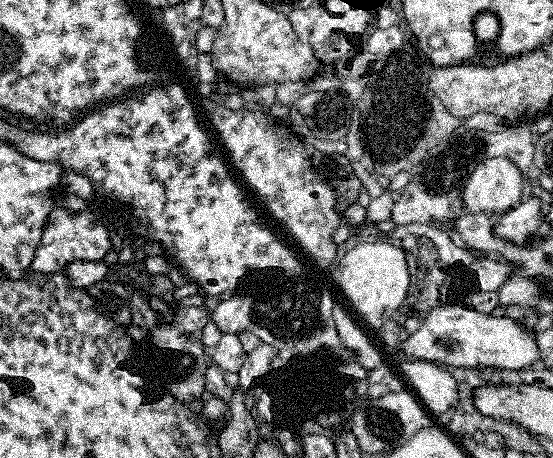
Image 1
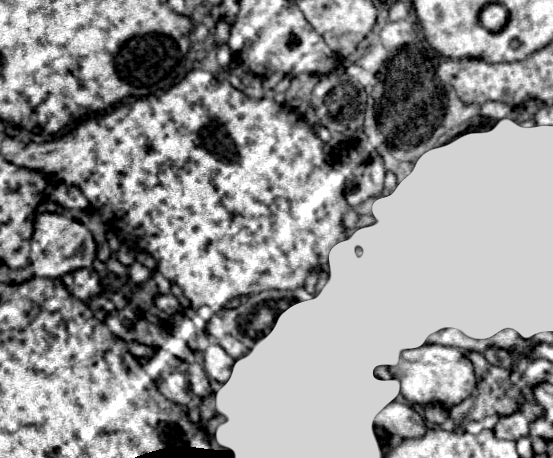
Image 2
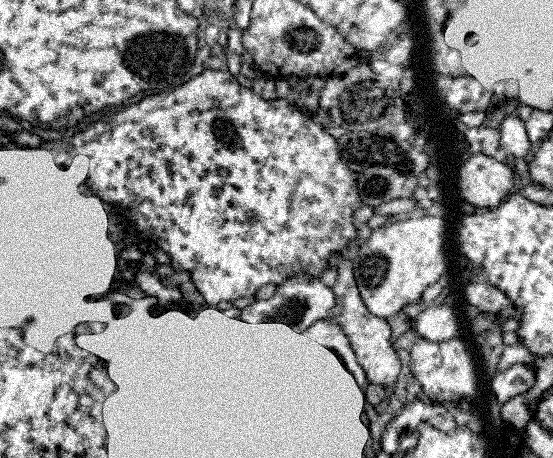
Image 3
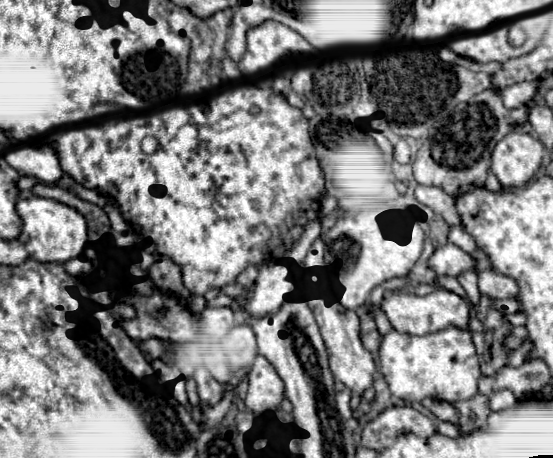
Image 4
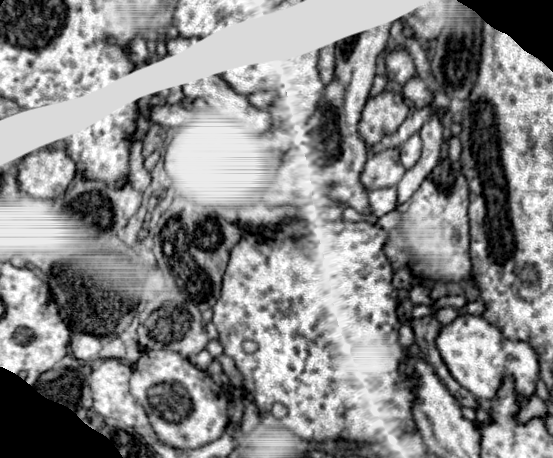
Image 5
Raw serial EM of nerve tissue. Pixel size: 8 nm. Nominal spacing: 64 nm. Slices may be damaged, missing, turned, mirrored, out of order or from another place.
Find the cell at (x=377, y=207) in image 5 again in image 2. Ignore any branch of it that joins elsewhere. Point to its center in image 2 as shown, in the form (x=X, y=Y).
(x=228, y=343)

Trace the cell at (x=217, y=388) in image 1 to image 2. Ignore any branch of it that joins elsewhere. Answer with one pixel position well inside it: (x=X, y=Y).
(x=200, y=386)

